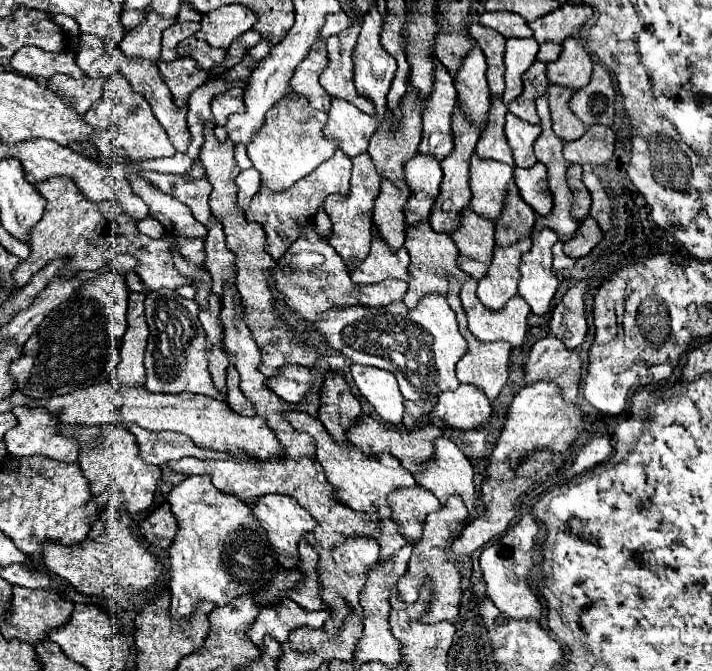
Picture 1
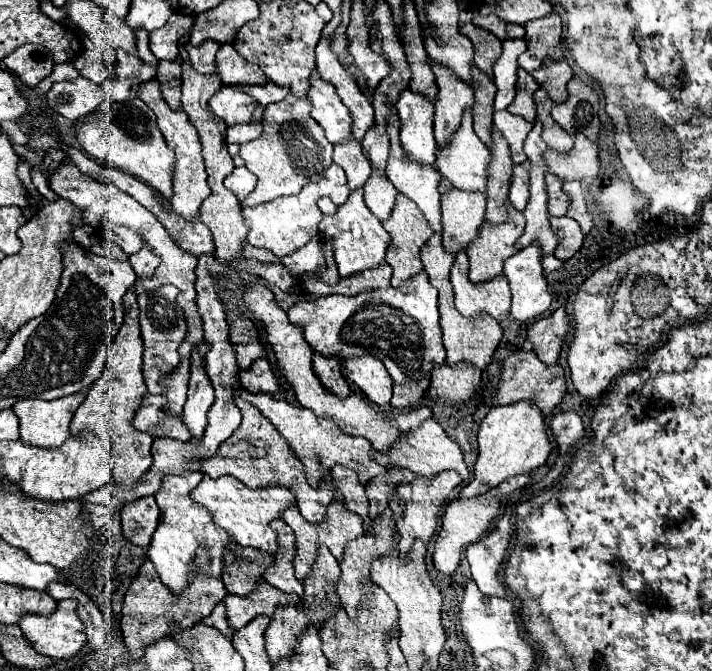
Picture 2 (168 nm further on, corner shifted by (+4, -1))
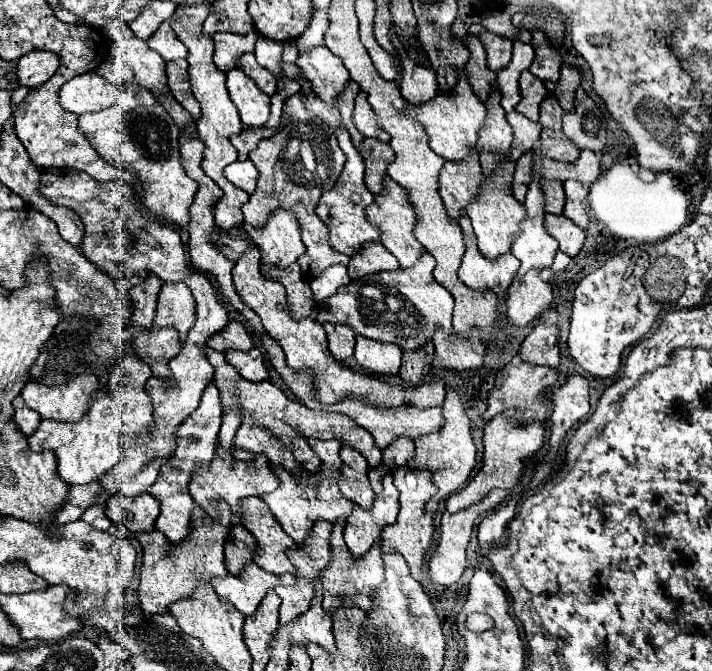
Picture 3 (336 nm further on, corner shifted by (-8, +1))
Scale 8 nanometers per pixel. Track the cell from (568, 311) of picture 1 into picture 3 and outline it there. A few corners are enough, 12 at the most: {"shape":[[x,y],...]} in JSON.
{"shape":[[540,322],[520,346],[530,364],[560,366],[556,324]]}

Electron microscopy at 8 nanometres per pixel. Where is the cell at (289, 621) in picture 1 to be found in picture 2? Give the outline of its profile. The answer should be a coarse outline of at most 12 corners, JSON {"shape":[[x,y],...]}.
{"shape":[[260,582],[248,596],[228,594],[222,604],[232,630],[256,616],[274,614],[276,606],[296,604],[284,594]]}

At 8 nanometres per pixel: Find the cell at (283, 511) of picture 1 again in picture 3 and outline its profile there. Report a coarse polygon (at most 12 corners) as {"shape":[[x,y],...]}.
{"shape":[[216,446],[198,466],[190,496],[212,518],[226,502],[242,524],[240,500],[278,488],[268,458],[238,462]]}

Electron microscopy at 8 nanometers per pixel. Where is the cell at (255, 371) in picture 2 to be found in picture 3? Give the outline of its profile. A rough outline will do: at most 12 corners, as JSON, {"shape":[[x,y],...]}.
{"shape":[[258,348],[228,350],[228,362],[250,382],[270,380]]}

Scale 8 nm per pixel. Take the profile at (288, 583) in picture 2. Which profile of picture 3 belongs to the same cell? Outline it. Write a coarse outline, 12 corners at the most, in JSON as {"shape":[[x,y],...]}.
{"shape":[[260,498],[242,504],[244,526],[256,536],[256,564],[294,574],[286,552],[296,542]]}

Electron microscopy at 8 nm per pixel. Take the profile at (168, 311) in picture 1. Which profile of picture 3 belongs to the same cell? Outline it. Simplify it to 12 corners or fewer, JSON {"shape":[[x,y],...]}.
{"shape":[[184,282],[158,294],[154,328],[176,328],[180,342],[194,324],[194,298]]}

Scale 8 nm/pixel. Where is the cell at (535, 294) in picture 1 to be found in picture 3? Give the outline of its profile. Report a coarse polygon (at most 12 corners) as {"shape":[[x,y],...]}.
{"shape":[[528,270],[512,284],[506,314],[526,326],[552,306],[550,282]]}

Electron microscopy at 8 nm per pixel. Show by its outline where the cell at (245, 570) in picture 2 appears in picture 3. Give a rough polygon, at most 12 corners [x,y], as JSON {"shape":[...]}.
{"shape":[[234,524],[226,538],[228,570],[254,562],[256,538]]}

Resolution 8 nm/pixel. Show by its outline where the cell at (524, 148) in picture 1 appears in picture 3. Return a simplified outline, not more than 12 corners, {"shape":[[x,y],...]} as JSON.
{"shape":[[518,112],[506,114],[514,130],[510,158],[534,148],[542,126]]}

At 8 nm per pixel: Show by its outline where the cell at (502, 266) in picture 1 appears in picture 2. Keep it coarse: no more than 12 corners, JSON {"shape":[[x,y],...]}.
{"shape":[[504,202],[508,220],[484,220],[466,246],[472,282],[500,274],[516,252],[524,214]]}

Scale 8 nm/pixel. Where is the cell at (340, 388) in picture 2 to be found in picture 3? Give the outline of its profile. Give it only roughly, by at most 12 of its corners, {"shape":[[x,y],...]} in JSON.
{"shape":[[324,324],[328,350],[344,364],[354,356],[356,334],[348,326]]}

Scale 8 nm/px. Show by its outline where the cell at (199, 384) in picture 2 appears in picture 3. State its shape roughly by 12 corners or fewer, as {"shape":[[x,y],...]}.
{"shape":[[210,380],[200,406],[178,430],[178,448],[148,494],[162,512],[156,530],[170,544],[190,532],[188,486],[210,464],[222,422]]}

